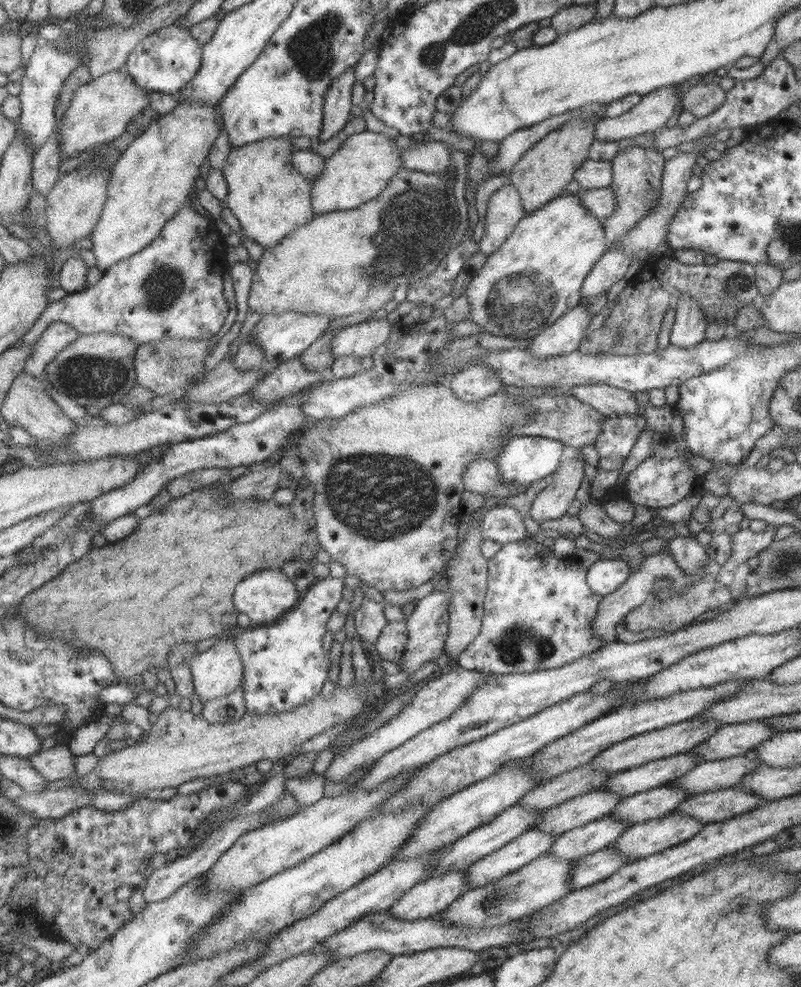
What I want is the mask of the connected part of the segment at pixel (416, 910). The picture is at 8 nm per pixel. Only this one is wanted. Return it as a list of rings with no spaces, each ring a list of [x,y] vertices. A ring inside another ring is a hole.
[[[449,871],[415,883],[388,909],[395,919],[415,920],[433,917],[453,904],[464,890],[465,872]]]

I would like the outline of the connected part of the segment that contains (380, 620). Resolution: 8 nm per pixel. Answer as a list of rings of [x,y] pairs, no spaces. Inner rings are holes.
[[[363,597],[359,609],[355,611],[353,621],[355,623],[355,635],[362,642],[375,644],[381,634],[381,630],[387,619],[383,614],[383,602],[368,601]]]

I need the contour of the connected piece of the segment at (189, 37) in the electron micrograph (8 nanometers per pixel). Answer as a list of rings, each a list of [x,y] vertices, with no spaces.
[[[171,25],[168,28],[162,28],[151,36],[148,36],[137,45],[137,48],[131,52],[127,61],[129,75],[134,81],[151,91],[173,94],[180,96],[182,88],[185,88],[197,75],[202,67],[204,45],[202,45],[193,35],[189,28]]]

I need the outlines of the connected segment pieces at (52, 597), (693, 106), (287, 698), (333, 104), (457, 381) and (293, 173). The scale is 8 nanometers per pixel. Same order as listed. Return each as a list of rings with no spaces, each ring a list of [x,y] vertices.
[[[305,475],[293,489],[295,498],[289,504],[275,503],[273,499],[230,503],[217,496],[219,486],[227,484],[225,480],[221,484],[173,498],[164,509],[151,508],[150,515],[140,520],[133,534],[91,549],[81,560],[71,564],[71,568],[67,567],[61,576],[51,579],[51,584],[47,583],[26,596],[15,613],[23,615],[33,630],[39,628],[43,634],[55,634],[63,642],[67,634],[67,640],[73,640],[77,646],[85,644],[101,650],[114,664],[119,683],[131,682],[133,676],[143,672],[169,667],[168,658],[176,644],[187,641],[198,643],[218,635],[227,637],[229,630],[238,626],[237,614],[240,610],[233,594],[241,580],[257,570],[281,570],[290,560],[309,562],[321,550],[312,511],[314,488],[305,480]]]
[[[699,82],[686,86],[682,93],[682,110],[690,112],[695,118],[711,114],[723,101],[726,91],[713,82]]]
[[[327,576],[315,580],[304,591],[303,598],[292,607],[291,612],[284,613],[271,625],[263,625],[258,628],[245,630],[240,636],[234,637],[234,643],[241,653],[244,664],[244,695],[246,700],[247,712],[249,714],[279,714],[280,712],[291,712],[294,708],[299,708],[307,703],[307,700],[315,694],[320,694],[321,686],[327,680],[327,672],[331,668],[329,652],[321,648],[321,640],[325,634],[325,624],[328,618],[342,599],[343,590],[341,578],[331,578]]]
[[[348,68],[339,75],[327,89],[325,102],[322,104],[322,130],[311,140],[313,146],[318,142],[329,140],[347,124],[350,118],[351,86],[355,84],[353,69]]]
[[[467,365],[446,383],[461,402],[479,402],[503,387],[501,381],[479,365]]]
[[[267,137],[243,147],[232,147],[223,167],[228,182],[226,204],[241,221],[244,234],[231,232],[239,242],[229,240],[231,246],[243,245],[242,240],[252,238],[263,248],[275,246],[297,227],[307,224],[315,215],[311,208],[311,182],[292,164],[290,137]]]

